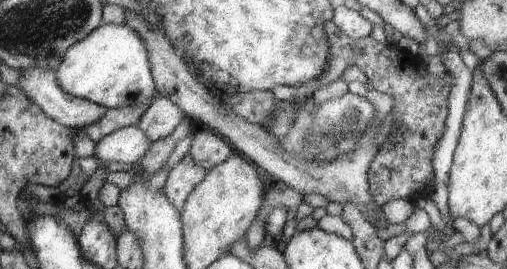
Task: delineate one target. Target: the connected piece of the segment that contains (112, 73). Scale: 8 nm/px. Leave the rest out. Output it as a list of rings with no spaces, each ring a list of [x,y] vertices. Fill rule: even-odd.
[[[102,24],[88,33],[82,41],[67,48],[55,73],[64,92],[108,109],[145,103],[156,90],[146,42],[140,32],[125,24]]]

